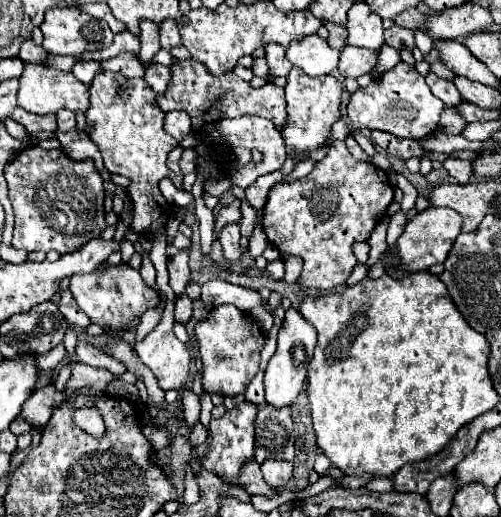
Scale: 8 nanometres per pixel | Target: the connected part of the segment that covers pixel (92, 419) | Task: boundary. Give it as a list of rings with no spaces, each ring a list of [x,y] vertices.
[[[81,409],[81,411],[75,411],[73,419],[75,419],[75,423],[77,423],[83,431],[91,433],[93,437],[101,437],[103,431],[105,431],[103,419],[101,419],[99,411],[95,411],[95,409]]]

